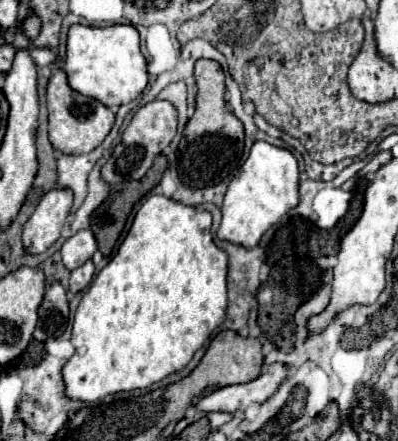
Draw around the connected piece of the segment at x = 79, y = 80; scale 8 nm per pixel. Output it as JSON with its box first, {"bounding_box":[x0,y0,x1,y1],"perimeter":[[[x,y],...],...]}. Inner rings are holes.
{"bounding_box":[65,25,147,107],"perimeter":[[[71,25],[67,39],[65,73],[69,85],[107,107],[119,107],[137,99],[147,87],[147,61],[139,49],[139,33],[133,25],[87,27]]]}

